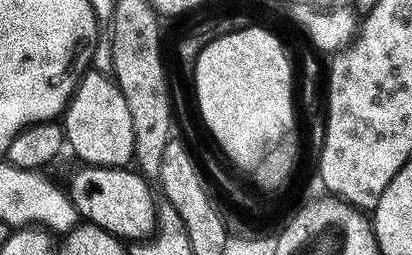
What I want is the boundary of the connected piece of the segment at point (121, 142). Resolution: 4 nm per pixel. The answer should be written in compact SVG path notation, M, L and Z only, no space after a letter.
M89 69L77 81L75 94L62 114L67 147L85 165L105 168L127 167L135 157L134 128L130 108L115 81L107 74Z

